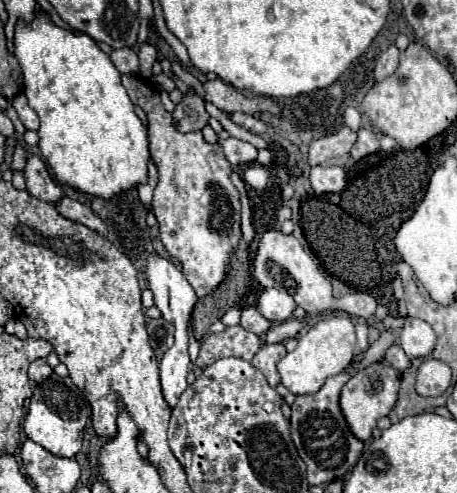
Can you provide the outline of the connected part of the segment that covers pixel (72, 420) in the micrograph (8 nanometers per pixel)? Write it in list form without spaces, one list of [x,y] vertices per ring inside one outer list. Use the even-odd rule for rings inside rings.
[[[49,378],[33,390],[29,412],[23,422],[23,430],[33,442],[43,446],[51,454],[73,458],[81,450],[81,434],[85,430],[87,418],[89,418],[89,406],[85,404],[83,394],[75,386]]]

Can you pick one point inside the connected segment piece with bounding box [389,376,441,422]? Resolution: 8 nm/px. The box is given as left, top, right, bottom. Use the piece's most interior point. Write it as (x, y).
(410, 403)

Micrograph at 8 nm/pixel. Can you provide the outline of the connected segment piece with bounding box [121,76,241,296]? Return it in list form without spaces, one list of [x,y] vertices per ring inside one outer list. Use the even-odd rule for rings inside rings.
[[[123,76],[121,82],[123,82],[131,102],[141,106],[149,118],[149,150],[151,150],[151,158],[159,170],[159,184],[153,194],[153,212],[159,222],[161,242],[165,244],[169,256],[179,262],[179,266],[185,272],[185,278],[193,286],[195,294],[207,296],[227,276],[229,260],[231,260],[231,256],[237,248],[239,236],[241,236],[241,204],[239,204],[239,192],[233,186],[233,182],[229,180],[231,164],[225,160],[221,146],[205,142],[201,132],[181,134],[173,128],[173,118],[163,108],[155,86],[151,86],[149,82],[143,82],[141,78],[135,78],[135,76]]]

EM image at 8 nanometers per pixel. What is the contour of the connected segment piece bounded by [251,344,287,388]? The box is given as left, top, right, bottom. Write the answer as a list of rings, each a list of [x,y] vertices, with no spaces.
[[[263,344],[261,350],[257,352],[257,356],[253,356],[253,360],[251,360],[251,364],[265,374],[267,382],[269,382],[273,388],[281,382],[281,376],[279,376],[279,372],[277,372],[275,366],[277,366],[277,362],[279,362],[285,354],[287,354],[287,350],[285,350],[283,344]]]

